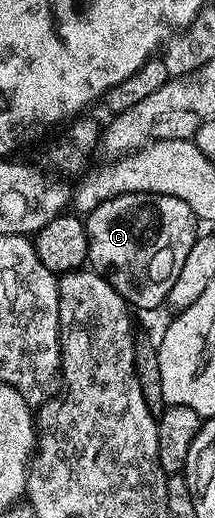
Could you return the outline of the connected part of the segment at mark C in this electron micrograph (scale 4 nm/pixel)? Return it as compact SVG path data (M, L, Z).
M130 190L102 198L97 205L85 219L89 238L88 266L98 275L103 275L136 310L137 307L141 311L155 310L168 300L171 285L175 285L175 277L179 277L179 269L183 269L183 261L187 261L187 253L191 253L191 245L195 245L197 240L199 220L191 205L187 205L187 201L179 201L179 197Z

